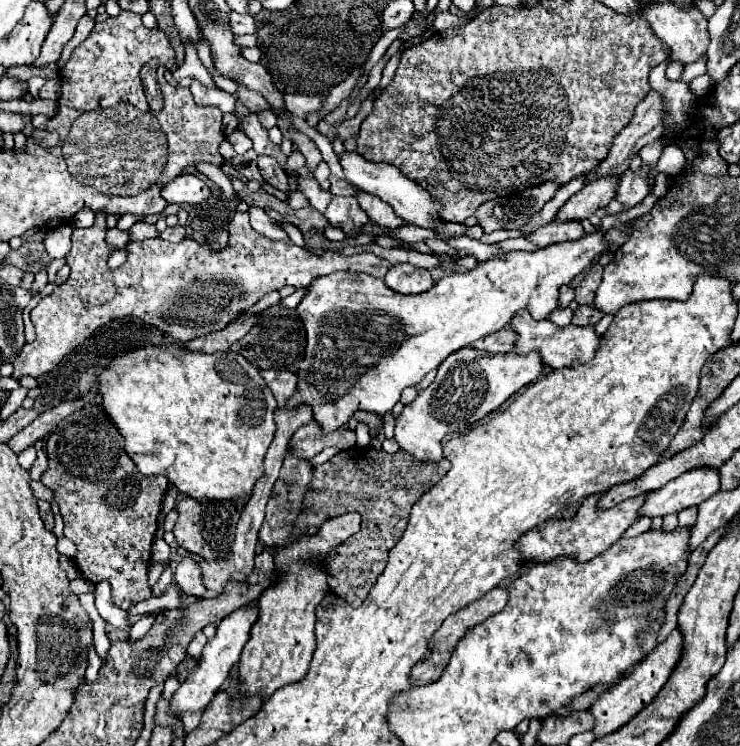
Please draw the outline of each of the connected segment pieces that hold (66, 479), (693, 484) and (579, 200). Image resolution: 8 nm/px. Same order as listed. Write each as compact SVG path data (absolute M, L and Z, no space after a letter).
M99 404L85 406L61 420L61 424L57 424L57 428L49 434L47 456L49 468L41 482L55 492L55 502L59 504L65 522L65 536L71 538L79 550L73 560L79 566L83 578L93 584L99 580L109 580L111 600L123 610L129 610L141 600L147 600L151 596L151 588L147 586L151 544L155 540L157 518L161 512L163 496L169 488L169 480L165 476L145 476L137 470L125 452L125 438L121 432L117 432L117 426L109 420Z
M693 468L671 480L667 486L647 494L641 514L645 516L665 516L671 512L681 512L687 506L701 504L711 498L721 486L717 468Z
M601 176L601 180L587 182L581 192L571 196L557 212L557 220L583 220L599 208L605 208L617 194L619 176Z

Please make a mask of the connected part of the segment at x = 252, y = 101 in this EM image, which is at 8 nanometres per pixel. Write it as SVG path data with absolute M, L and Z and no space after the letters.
M239 86L237 94L242 103L252 112L256 113L259 110L270 110L276 114L275 110L269 106L265 98L257 92L253 92L244 86Z

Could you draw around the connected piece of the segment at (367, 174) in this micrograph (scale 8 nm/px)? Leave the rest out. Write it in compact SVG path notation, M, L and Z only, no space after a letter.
M345 152L345 154L341 154L339 162L343 166L345 178L351 184L359 186L361 190L365 190L369 194L379 196L407 224L415 224L415 226L421 226L421 228L441 228L441 224L445 224L445 220L441 220L441 202L435 200L433 196L429 196L429 192L425 192L425 188L421 188L421 184L413 184L413 180L409 180L407 176L403 176L391 164L369 162L363 156L359 156L357 152Z

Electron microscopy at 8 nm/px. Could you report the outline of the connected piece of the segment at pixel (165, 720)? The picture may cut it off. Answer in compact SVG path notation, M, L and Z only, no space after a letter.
M161 696L159 698L159 702L157 702L157 712L155 712L155 724L159 724L159 726L175 726L175 718L173 716L169 716L169 708L167 708L169 704L167 704L167 700L165 700L165 696Z

